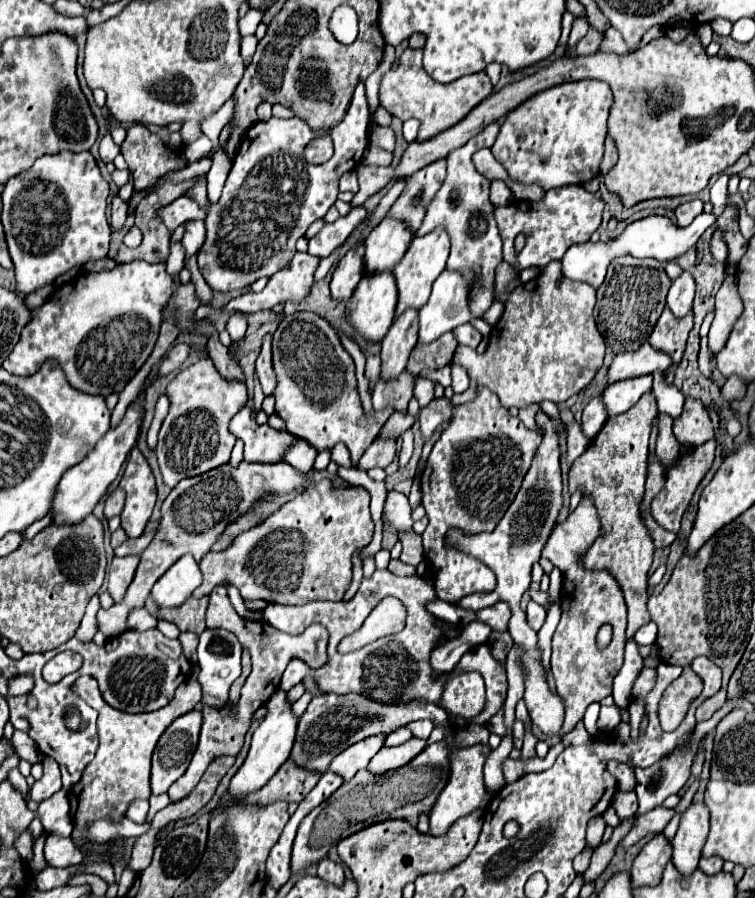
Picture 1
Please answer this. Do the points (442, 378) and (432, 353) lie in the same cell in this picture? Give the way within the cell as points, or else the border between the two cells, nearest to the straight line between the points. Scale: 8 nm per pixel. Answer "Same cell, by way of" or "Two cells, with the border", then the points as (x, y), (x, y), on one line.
Two cells, with the border (417, 376), (423, 370), (438, 370), (442, 367), (445, 367), (446, 365), (451, 364)

